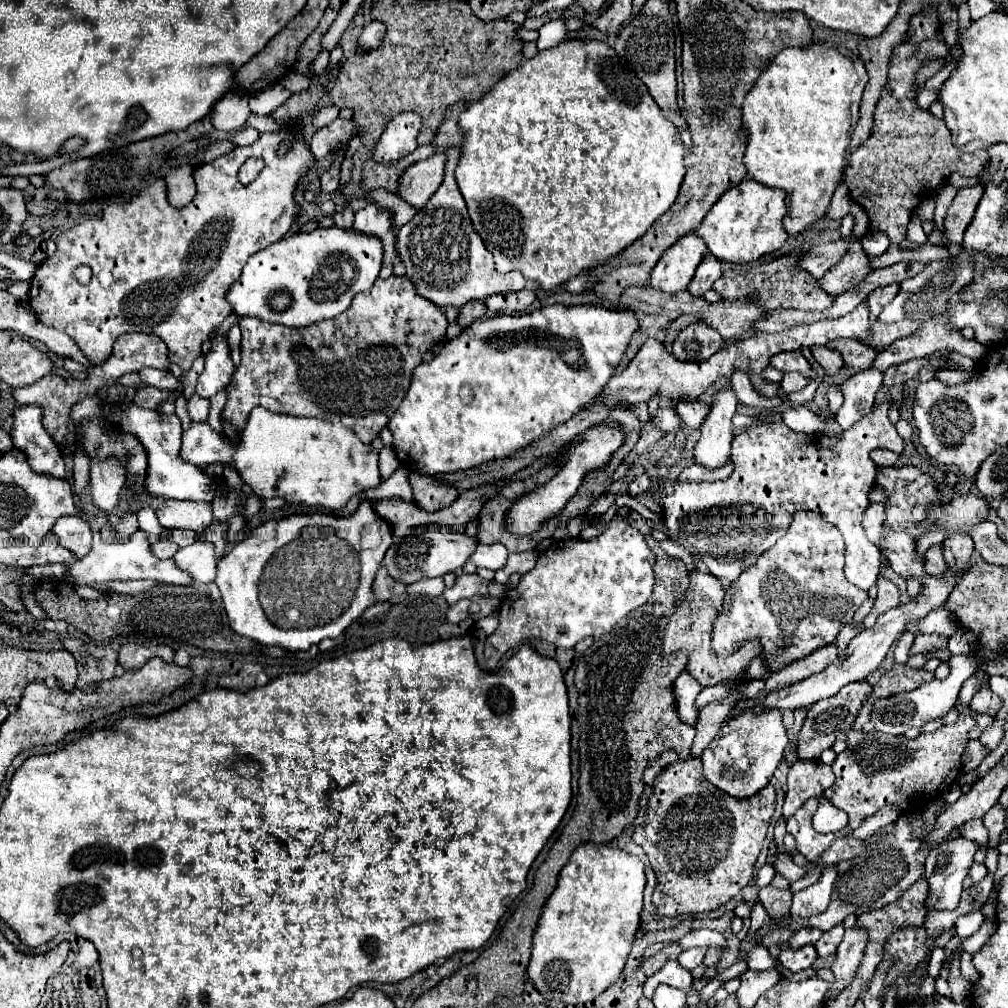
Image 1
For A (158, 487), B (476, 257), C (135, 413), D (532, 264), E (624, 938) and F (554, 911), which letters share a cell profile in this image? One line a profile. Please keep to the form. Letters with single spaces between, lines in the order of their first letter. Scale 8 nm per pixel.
A C
B
D
E F

